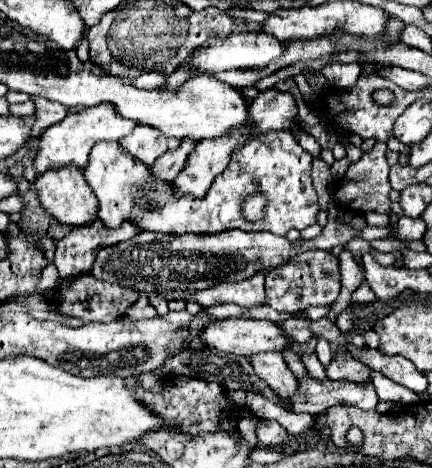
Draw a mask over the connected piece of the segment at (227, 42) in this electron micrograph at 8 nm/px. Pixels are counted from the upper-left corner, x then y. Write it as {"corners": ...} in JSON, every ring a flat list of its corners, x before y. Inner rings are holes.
{"corners":[[241,32,241,34,229,34,225,38,211,38,207,40,207,44,203,44,195,54,193,60,179,66,173,74,169,74,167,84,163,86,163,90,177,94,181,92,181,86,191,78,191,76,199,76,199,74,217,74,217,72,225,72,225,70,253,70,253,72,261,72,271,60,281,58,281,54,285,52,285,42,275,40,275,36,269,36,265,32]]}

